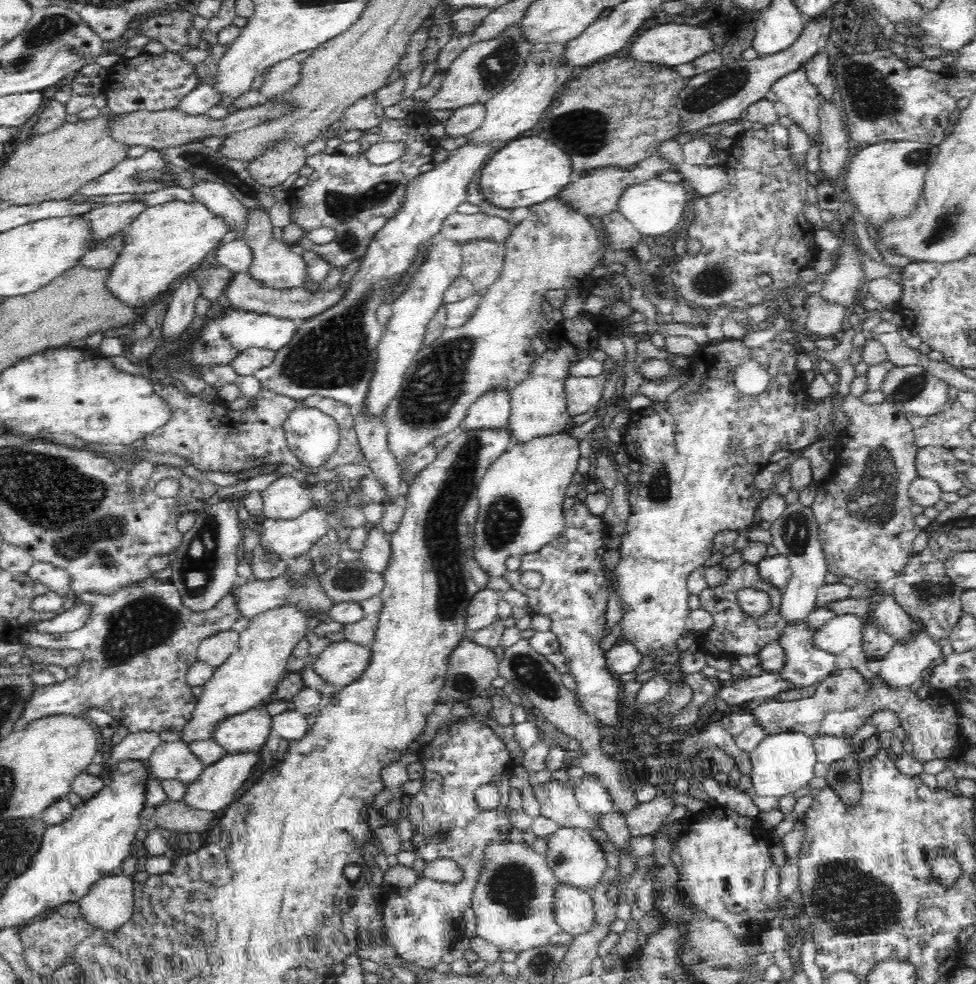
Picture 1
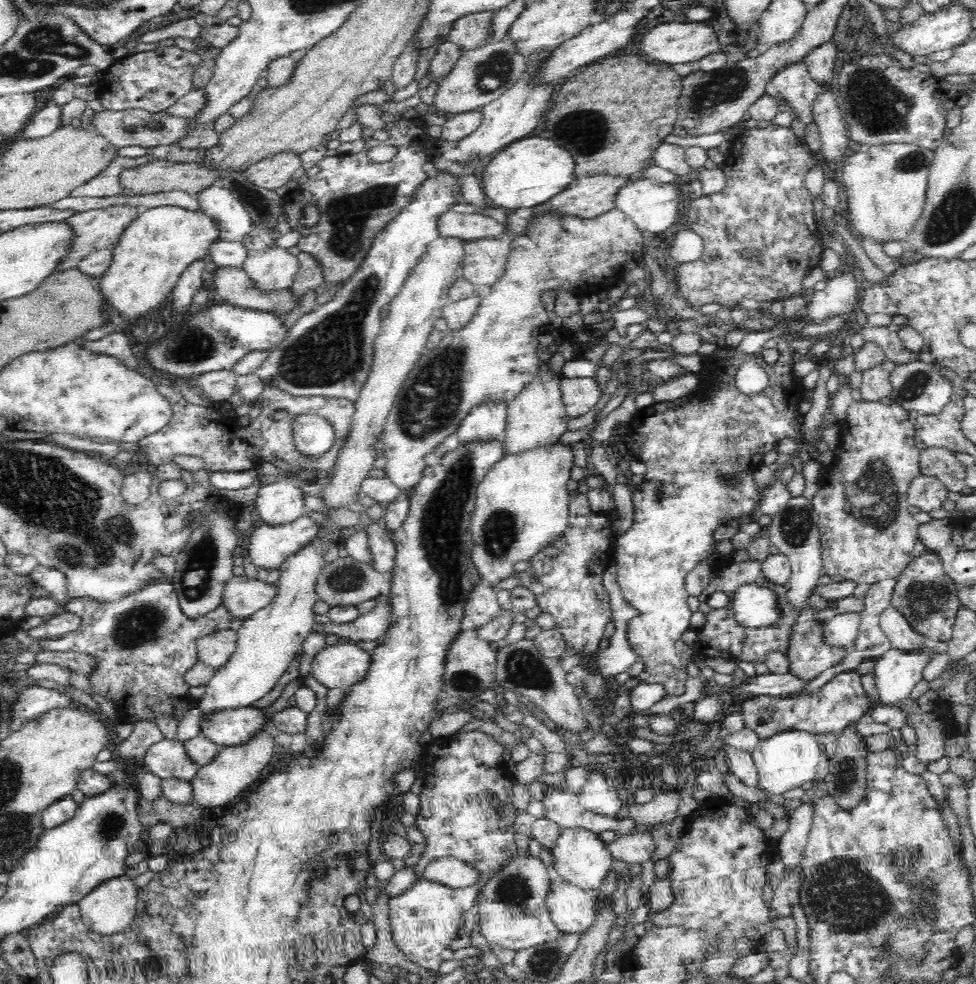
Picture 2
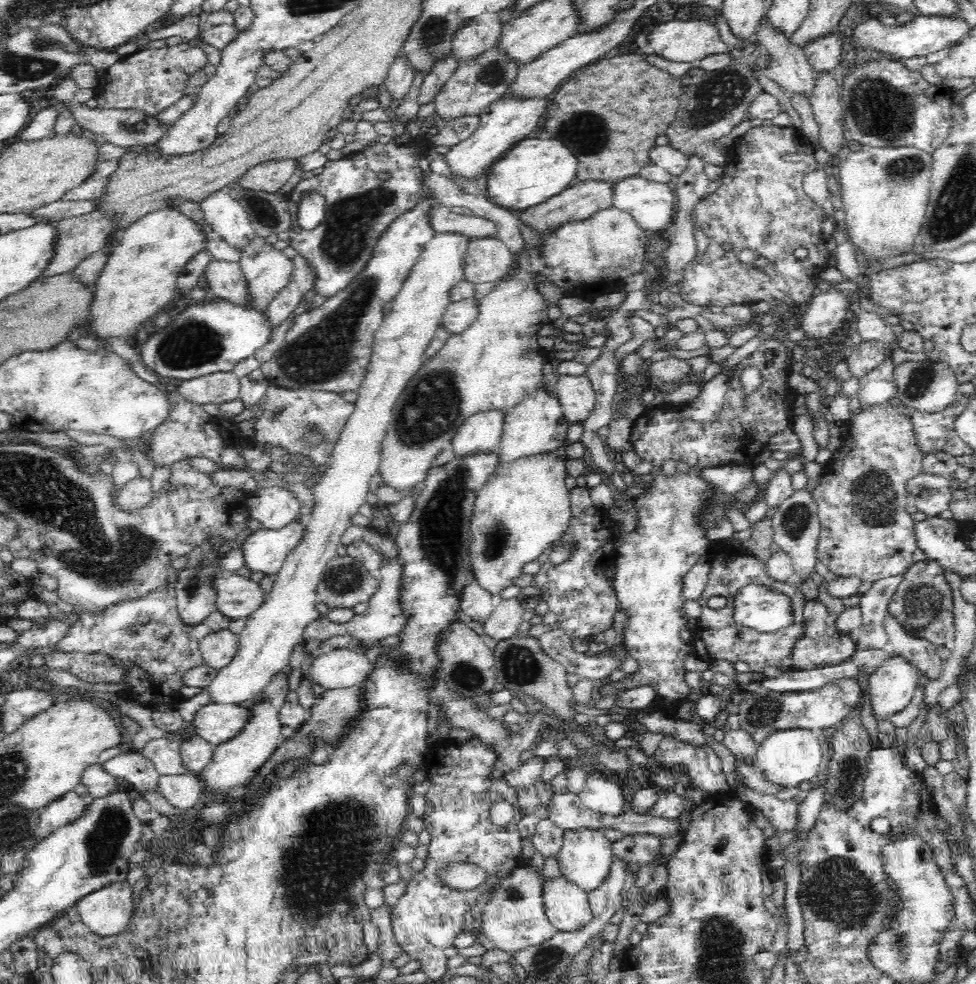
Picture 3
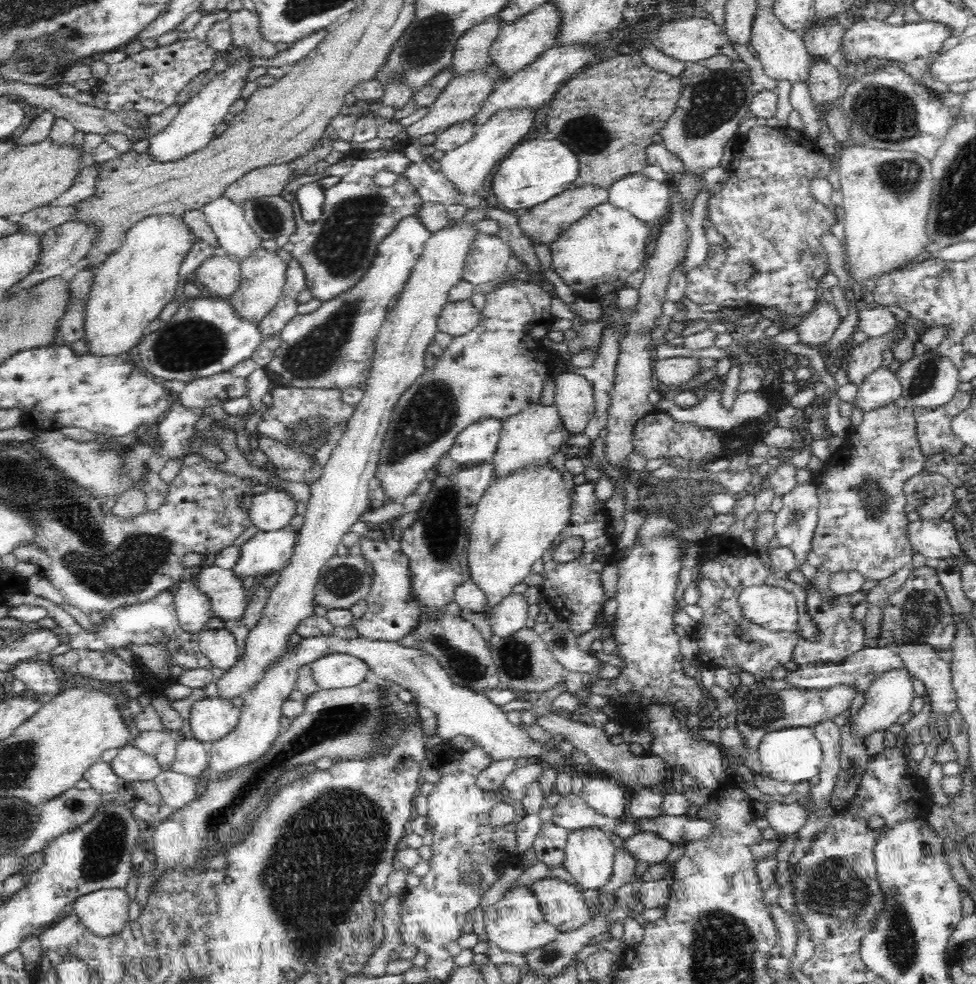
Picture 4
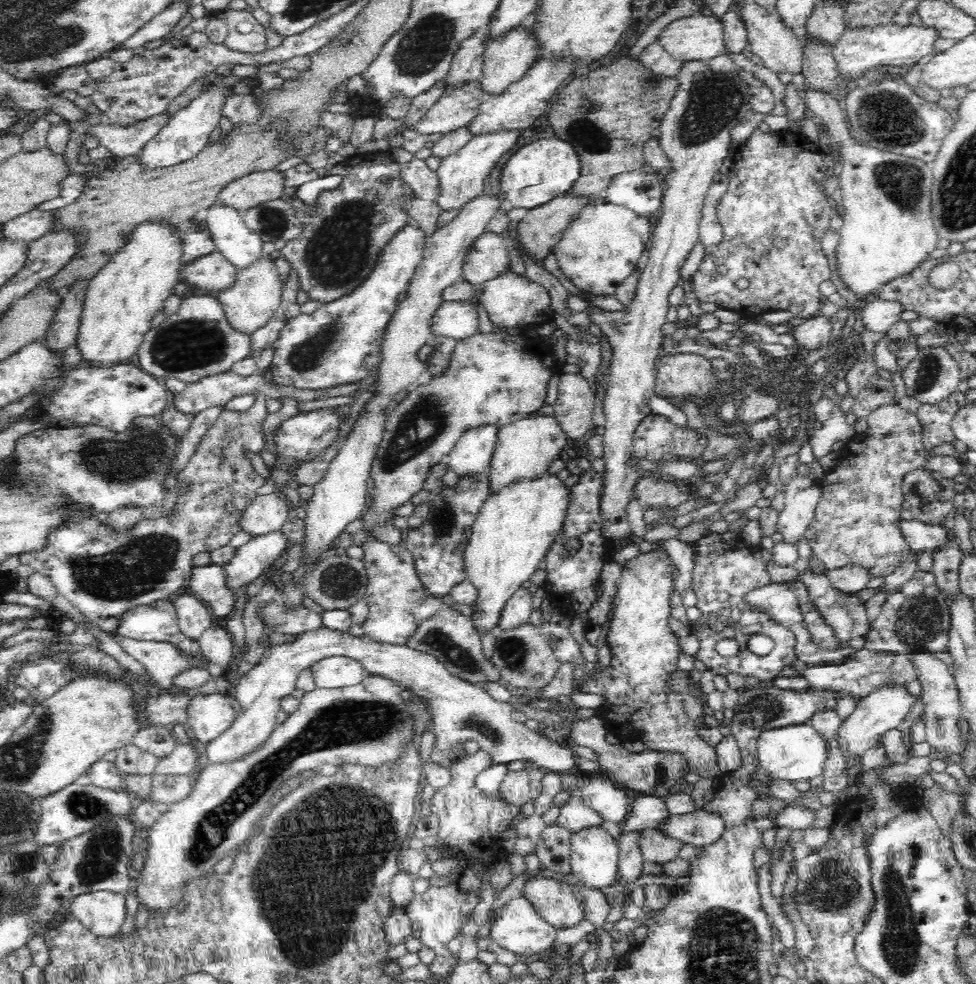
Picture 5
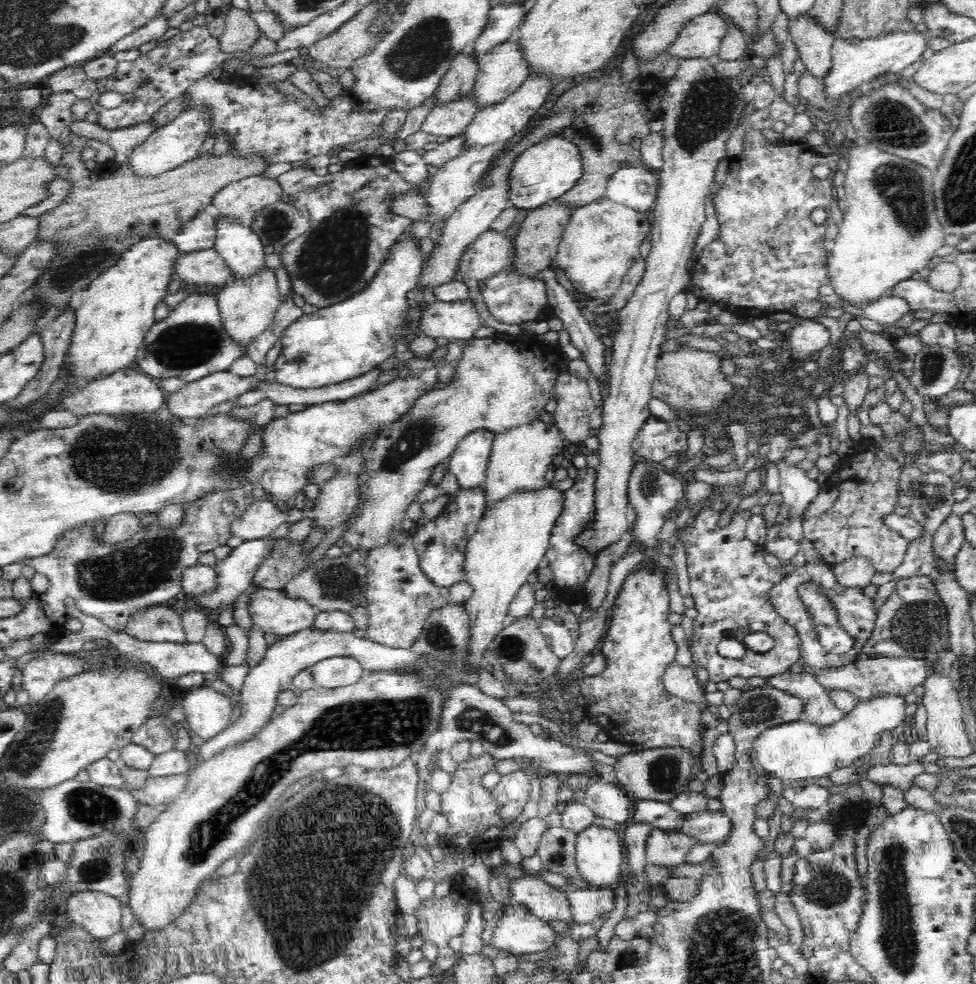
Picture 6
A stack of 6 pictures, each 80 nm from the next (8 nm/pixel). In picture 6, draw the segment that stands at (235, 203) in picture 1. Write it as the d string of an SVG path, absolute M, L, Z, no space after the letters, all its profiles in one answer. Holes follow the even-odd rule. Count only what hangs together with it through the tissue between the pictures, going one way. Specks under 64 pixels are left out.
M214 213L215 250L232 269L233 278L252 274L264 266L264 243L234 215Z

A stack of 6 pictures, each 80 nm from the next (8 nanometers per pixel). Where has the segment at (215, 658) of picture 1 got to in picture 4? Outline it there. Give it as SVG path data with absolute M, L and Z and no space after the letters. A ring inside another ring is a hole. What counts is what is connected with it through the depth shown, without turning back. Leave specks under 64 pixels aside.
M228 628L200 634L199 647L212 667L226 668L236 660L236 639Z

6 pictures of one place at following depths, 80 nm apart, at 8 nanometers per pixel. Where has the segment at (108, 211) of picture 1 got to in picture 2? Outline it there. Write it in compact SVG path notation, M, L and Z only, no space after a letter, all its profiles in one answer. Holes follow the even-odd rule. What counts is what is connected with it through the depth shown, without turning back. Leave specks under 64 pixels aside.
M114 205L79 213L75 212L70 218L66 218L66 221L74 225L75 241L72 242L73 252L64 260L64 263L56 266L58 267L56 272L76 268L80 260L92 252L115 248L119 244L119 236L133 220L138 218L142 209L140 206Z

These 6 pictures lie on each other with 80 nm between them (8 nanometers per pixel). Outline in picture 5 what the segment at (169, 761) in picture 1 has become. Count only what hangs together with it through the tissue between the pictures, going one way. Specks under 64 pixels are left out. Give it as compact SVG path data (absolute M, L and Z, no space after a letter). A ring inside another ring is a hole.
M150 726L142 728L134 736L133 743L144 752L158 758L166 758L174 750L176 739L171 726Z

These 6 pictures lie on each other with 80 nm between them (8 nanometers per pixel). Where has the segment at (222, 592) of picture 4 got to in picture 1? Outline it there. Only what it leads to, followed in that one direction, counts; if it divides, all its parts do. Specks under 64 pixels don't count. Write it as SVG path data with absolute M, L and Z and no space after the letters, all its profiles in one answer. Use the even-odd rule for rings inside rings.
M314 570L308 571L305 577L292 577L292 573L284 571L276 575L276 578L268 580L245 580L243 583L236 583L232 590L239 596L240 613L249 619L281 607L296 607L313 624L320 619L326 619L335 606L332 598L320 583L320 575Z

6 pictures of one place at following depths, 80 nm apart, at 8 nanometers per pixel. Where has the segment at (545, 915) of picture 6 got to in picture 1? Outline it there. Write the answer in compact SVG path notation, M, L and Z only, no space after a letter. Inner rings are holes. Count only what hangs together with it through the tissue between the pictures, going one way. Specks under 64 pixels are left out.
M558 883L553 903L556 922L564 932L575 937L592 930L596 917L589 891Z

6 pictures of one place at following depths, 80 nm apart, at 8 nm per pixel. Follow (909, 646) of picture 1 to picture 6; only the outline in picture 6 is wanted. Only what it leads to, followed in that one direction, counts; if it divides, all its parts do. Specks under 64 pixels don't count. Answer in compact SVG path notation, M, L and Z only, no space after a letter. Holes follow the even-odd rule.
M882 693L868 700L860 699L848 714L828 728L820 728L804 719L768 728L754 742L757 760L766 773L783 782L813 782L826 777L836 766L850 766L876 749L884 730L892 730L904 720L906 705L903 694Z

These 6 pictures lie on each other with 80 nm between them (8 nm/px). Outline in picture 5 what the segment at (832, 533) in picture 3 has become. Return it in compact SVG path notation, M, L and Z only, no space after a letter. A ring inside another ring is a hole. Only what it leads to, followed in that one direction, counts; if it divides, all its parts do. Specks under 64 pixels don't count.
M896 403L880 406L880 408L870 412L867 416L867 423L868 430L864 430L864 432L855 435L856 440L854 440L854 442L860 442L860 450L854 452L854 450L848 446L848 443L845 442L843 449L838 452L838 456L836 456L836 464L832 467L832 470L825 473L824 477L818 481L822 494L815 511L815 518L811 523L811 528L806 532L806 539L813 553L816 554L816 558L818 558L820 562L824 562L827 571L846 568L846 566L853 564L854 566L861 566L872 579L878 578L878 576L886 577L892 574L892 572L894 572L898 566L902 566L902 562L906 561L906 558L912 554L913 550L904 539L903 530L901 530L901 526L899 526L899 523L902 521L902 518L900 518L900 514L902 514L902 502L905 500L903 483L908 474L925 467L929 455L926 453L926 448L924 448L922 444L921 424L917 415L914 415L914 411L900 408Z

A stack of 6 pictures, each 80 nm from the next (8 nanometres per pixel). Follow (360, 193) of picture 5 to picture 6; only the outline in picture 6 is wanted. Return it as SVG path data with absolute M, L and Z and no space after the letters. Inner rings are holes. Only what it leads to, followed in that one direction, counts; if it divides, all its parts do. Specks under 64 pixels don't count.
M393 161L381 164L351 164L338 166L324 176L318 176L312 168L291 168L277 179L282 187L282 201L290 203L309 223L310 228L302 236L283 246L280 254L282 264L291 280L292 289L316 307L325 307L350 298L362 290L389 254L392 243L412 224L406 216L391 209L392 202L400 194L407 193L412 185L392 168Z

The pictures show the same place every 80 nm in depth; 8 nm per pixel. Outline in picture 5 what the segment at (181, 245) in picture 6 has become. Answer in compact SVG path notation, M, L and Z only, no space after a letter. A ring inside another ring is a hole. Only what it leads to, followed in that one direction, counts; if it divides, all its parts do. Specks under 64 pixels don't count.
M195 223L185 227L180 237L184 241L184 244L182 244L184 253L181 257L181 268L188 268L190 264L200 261L200 258L205 258L216 252L210 233L204 234Z

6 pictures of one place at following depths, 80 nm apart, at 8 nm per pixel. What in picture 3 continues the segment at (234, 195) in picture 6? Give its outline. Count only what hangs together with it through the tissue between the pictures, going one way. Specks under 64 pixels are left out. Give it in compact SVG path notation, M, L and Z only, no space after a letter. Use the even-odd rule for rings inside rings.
M295 158L268 159L249 168L240 177L242 189L262 190L269 193L278 191L298 168Z

